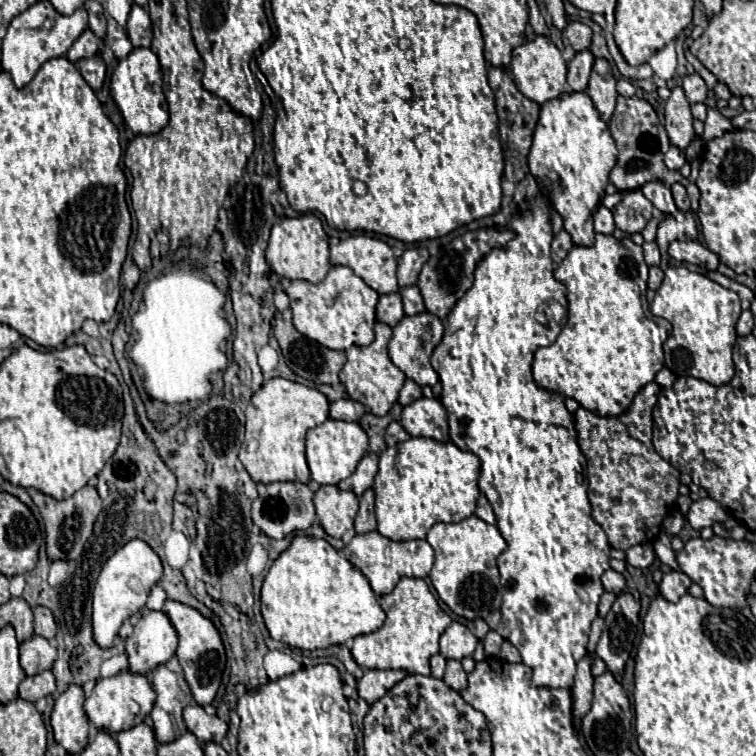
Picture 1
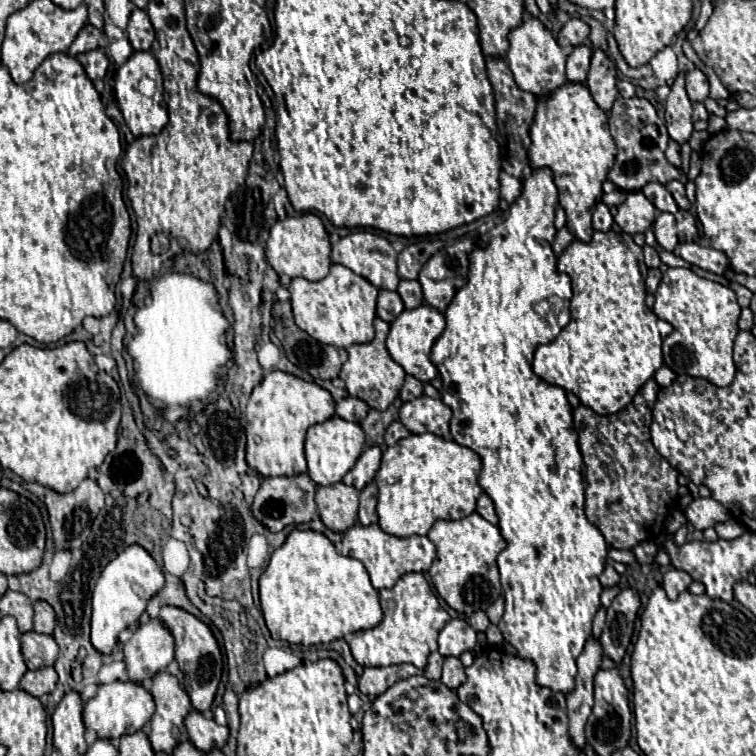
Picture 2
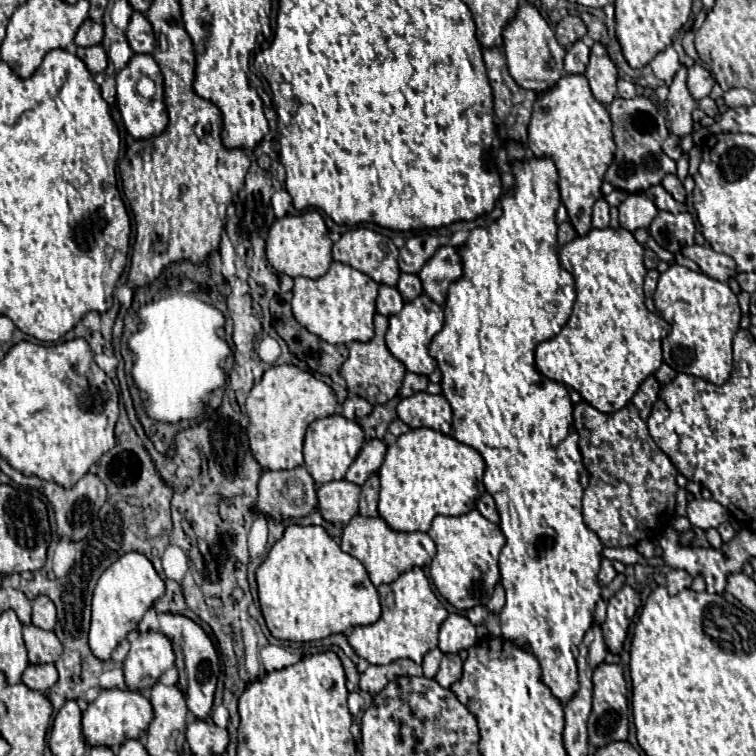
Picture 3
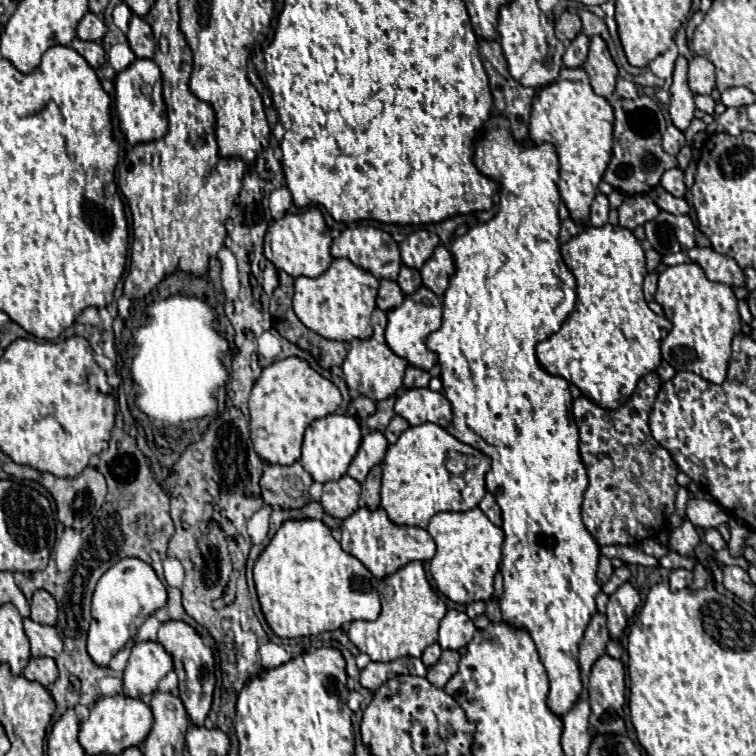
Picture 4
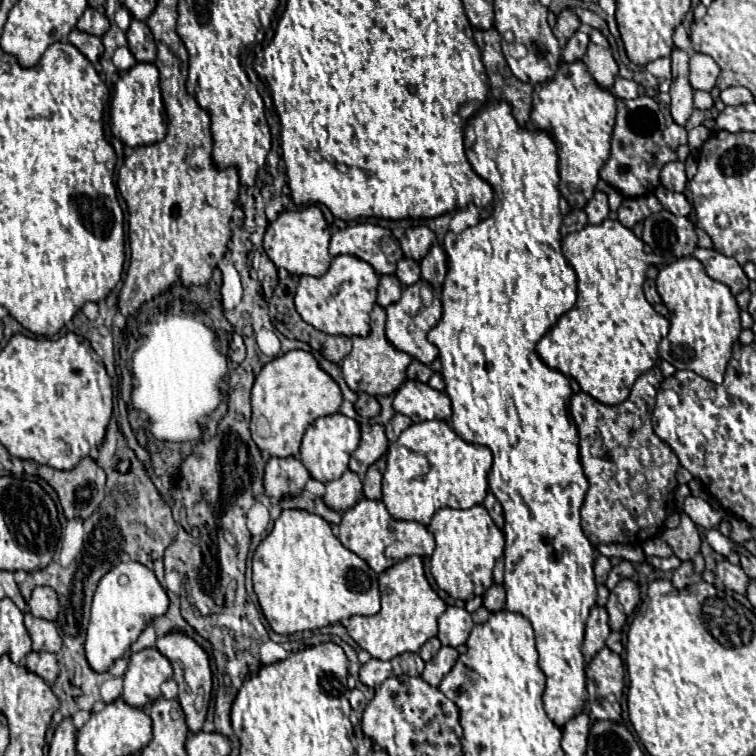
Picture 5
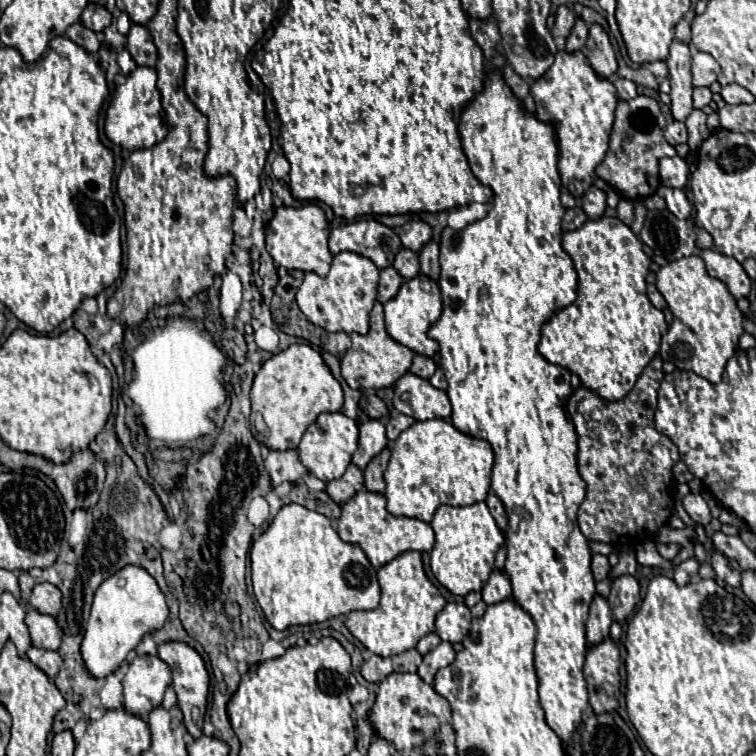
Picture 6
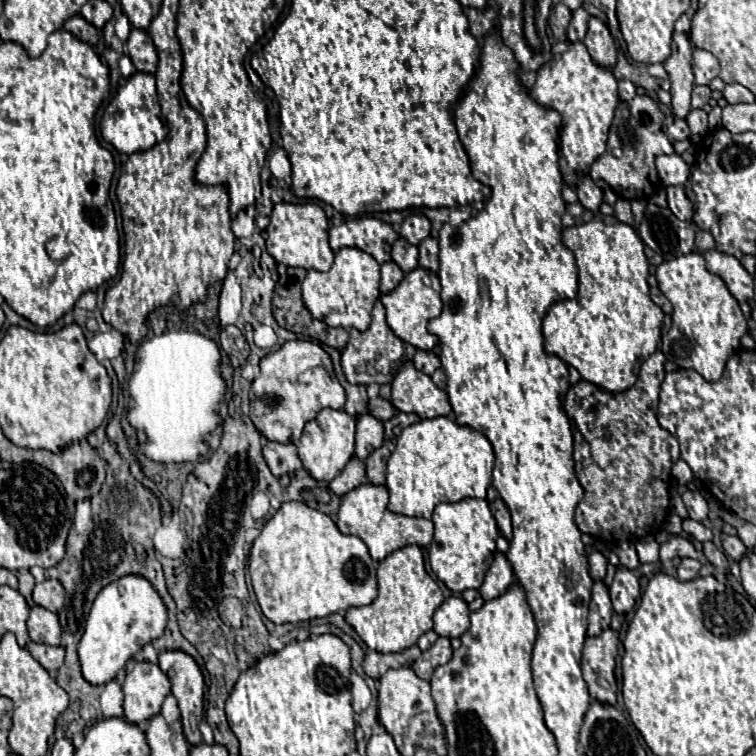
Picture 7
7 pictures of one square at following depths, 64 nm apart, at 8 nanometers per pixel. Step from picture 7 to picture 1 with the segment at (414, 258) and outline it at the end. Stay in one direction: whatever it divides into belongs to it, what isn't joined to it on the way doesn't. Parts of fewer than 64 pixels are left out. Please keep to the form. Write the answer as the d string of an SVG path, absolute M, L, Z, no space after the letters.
M412 284L410 288L400 288L400 296L402 296L402 302L404 302L404 312L408 316L414 316L414 314L420 314L424 312L424 302L422 302L422 294L420 294L420 288L416 284Z

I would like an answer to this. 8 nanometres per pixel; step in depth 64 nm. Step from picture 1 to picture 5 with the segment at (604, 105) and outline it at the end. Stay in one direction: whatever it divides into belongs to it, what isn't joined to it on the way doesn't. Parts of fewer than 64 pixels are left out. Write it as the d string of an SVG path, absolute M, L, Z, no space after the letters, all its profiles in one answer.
M600 30L590 32L590 44L582 62L588 66L590 74L602 88L612 88L614 78L618 74L618 64L612 56L606 36Z

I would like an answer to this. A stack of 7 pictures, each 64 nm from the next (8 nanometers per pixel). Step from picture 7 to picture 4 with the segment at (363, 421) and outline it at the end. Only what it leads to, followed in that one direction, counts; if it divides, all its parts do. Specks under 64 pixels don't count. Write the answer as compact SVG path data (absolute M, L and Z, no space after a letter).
M378 430L366 432L354 460L350 462L348 476L362 482L366 478L366 474L372 470L372 466L376 466L384 460L386 450L388 450L388 440L384 438L382 432L378 432Z

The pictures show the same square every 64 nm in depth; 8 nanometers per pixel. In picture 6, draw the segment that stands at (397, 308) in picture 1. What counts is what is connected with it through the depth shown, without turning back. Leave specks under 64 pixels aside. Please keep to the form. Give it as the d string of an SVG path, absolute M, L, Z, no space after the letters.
M384 268L380 270L380 284L378 284L378 302L386 302L398 294L398 288L402 284L402 276L398 276L396 268Z

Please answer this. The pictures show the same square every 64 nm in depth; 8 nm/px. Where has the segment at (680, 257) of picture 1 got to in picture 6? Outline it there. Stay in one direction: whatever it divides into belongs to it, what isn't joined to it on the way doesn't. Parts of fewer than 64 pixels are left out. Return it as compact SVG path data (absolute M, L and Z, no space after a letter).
M702 250L700 256L706 262L708 274L714 278L720 278L728 286L734 298L744 298L750 294L752 280L748 278L748 274L744 272L738 260L734 260L732 256L720 254L716 250Z

